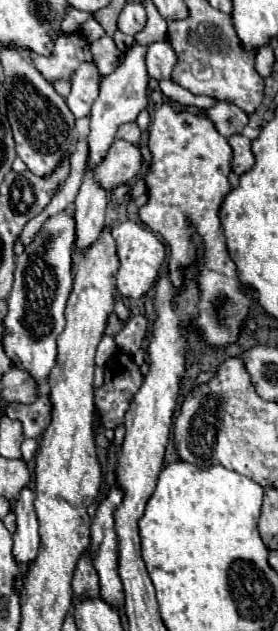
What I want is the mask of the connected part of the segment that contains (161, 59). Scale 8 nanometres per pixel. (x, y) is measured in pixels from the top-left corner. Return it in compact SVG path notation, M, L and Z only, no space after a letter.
M158 41L158 43L148 45L146 67L148 67L148 75L152 79L156 79L156 81L170 79L174 65L176 65L176 55L168 41Z

